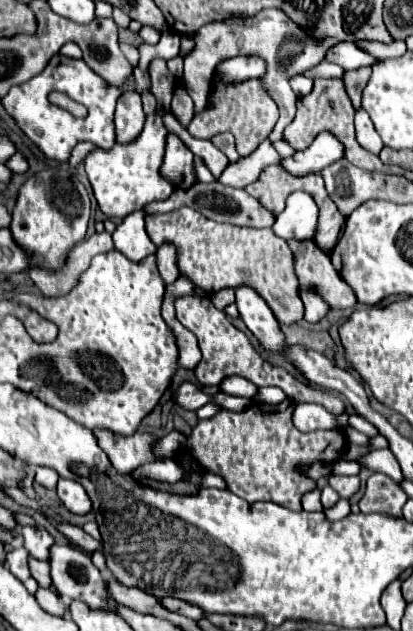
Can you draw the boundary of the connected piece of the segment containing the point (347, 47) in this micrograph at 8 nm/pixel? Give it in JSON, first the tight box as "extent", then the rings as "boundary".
{"extent":[326,42,376,70],"boundary":[[[342,42],[342,44],[334,46],[334,48],[330,48],[328,54],[326,54],[326,60],[334,62],[334,64],[340,64],[346,70],[354,70],[354,68],[362,68],[362,66],[372,66],[376,62],[370,54],[362,52],[360,48],[356,48],[350,42]]]}

